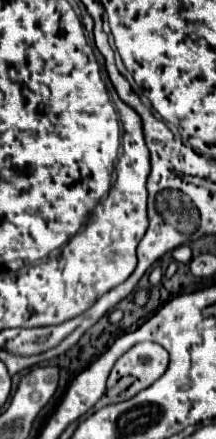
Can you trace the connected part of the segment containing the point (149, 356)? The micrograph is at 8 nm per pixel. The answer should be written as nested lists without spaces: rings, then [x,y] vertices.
[[[137,343],[115,363],[107,379],[107,391],[97,401],[93,411],[135,397],[141,389],[149,387],[165,373],[167,363],[169,355],[161,345]]]

